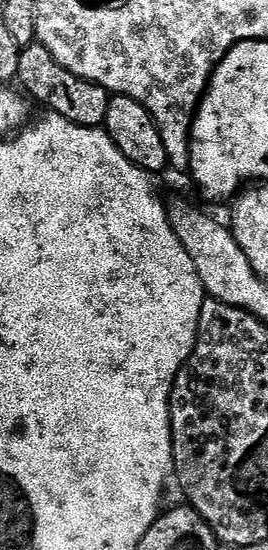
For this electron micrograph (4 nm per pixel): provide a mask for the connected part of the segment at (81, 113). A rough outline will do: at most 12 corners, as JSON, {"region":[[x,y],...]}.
{"region":[[44,45],[19,51],[16,80],[35,105],[105,125],[111,93],[60,66]]}

